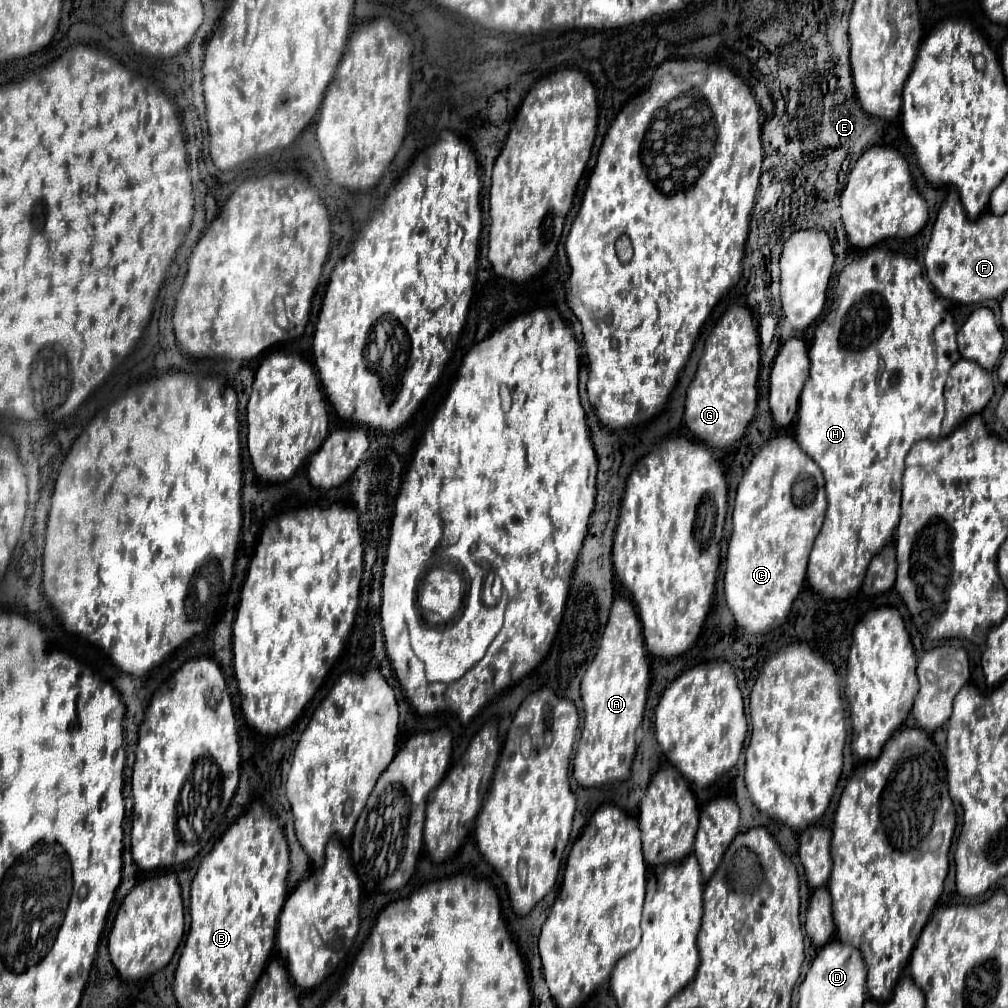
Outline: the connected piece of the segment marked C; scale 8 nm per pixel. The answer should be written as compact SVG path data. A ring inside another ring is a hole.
M776 432L752 458L742 482L738 484L732 512L732 534L726 550L724 596L736 624L746 632L766 634L786 620L806 578L808 554L824 522L824 512L826 494L820 466L816 466L816 462L804 454L792 434Z

